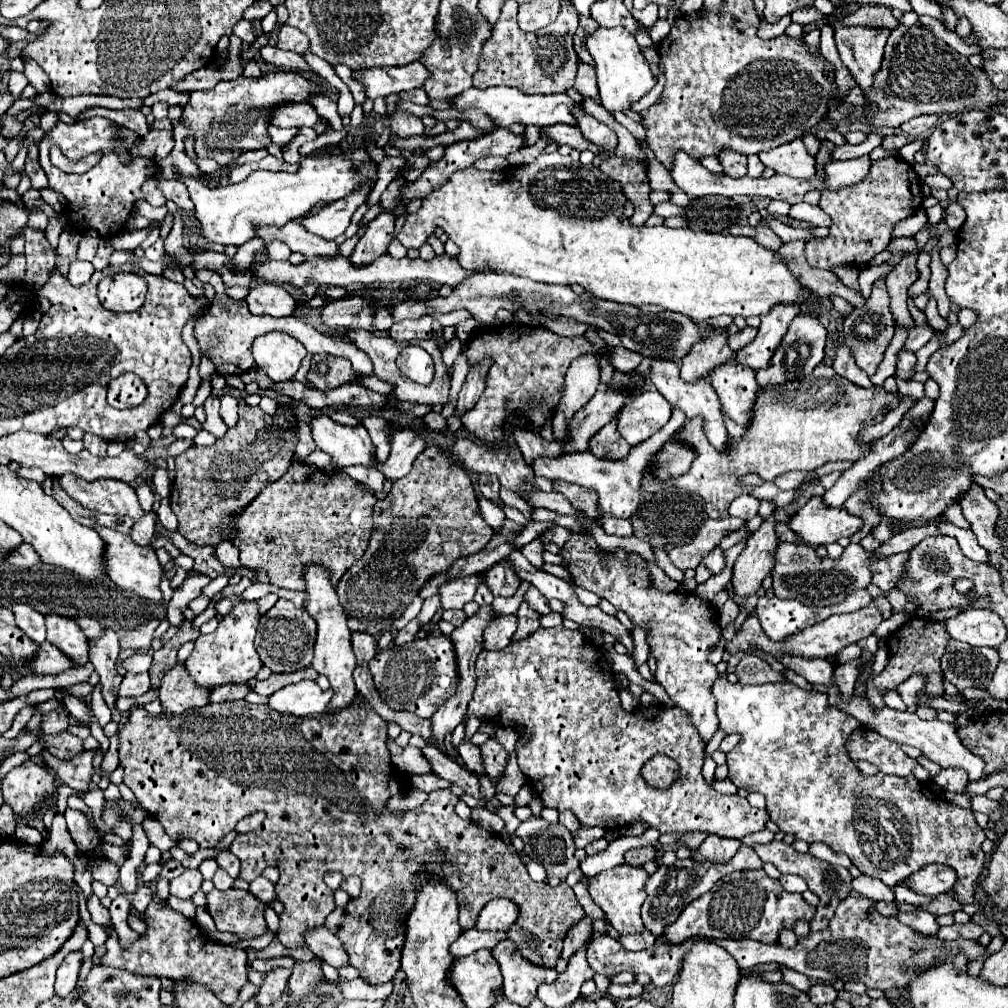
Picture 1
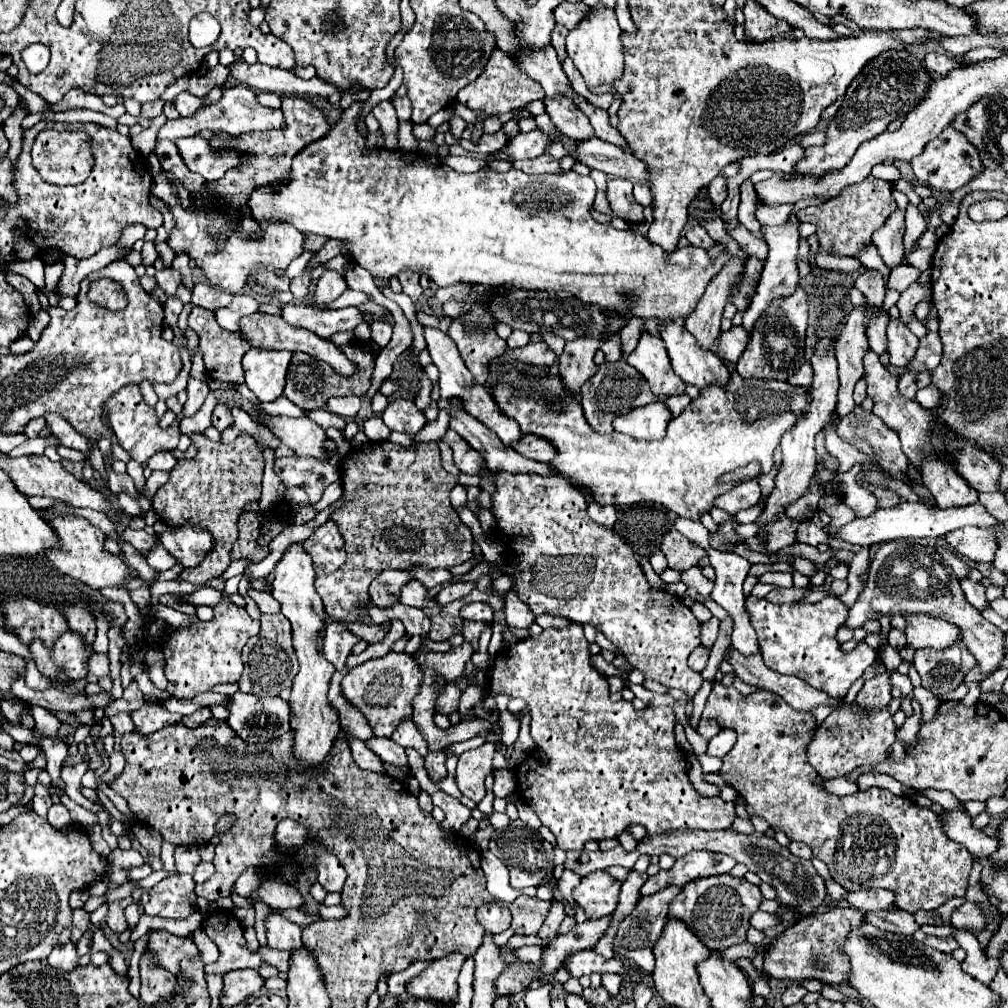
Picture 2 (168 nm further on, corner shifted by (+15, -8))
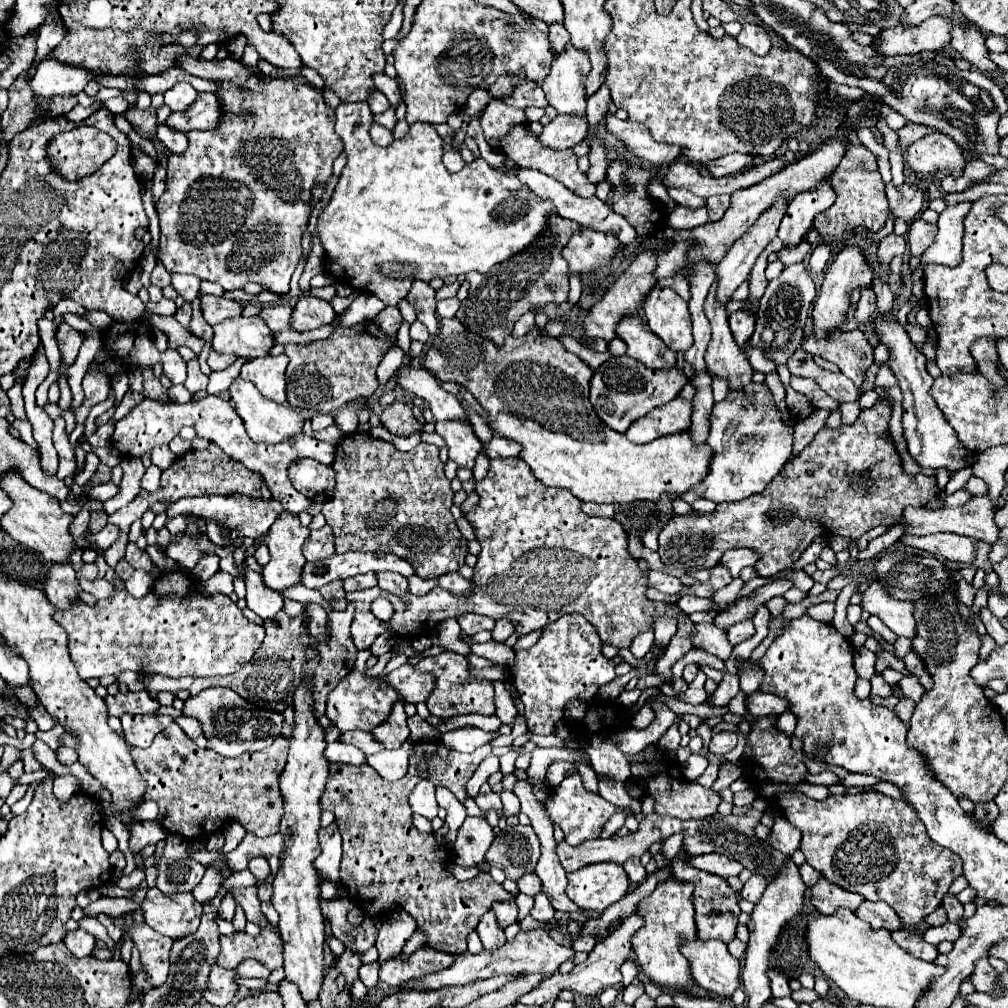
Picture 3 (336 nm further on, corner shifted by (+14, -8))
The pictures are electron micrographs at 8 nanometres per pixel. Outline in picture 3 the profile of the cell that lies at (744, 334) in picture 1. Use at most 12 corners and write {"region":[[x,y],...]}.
{"region":[[748,311],[730,315],[730,331],[740,347],[754,333]]}

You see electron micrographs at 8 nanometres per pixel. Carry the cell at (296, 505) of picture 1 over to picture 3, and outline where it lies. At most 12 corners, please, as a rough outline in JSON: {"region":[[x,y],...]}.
{"region":[[330,525],[310,532],[303,555],[310,562],[334,555]]}

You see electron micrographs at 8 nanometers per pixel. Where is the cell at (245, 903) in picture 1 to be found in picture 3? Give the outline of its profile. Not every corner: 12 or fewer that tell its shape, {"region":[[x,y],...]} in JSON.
{"region":[[272,931],[220,937],[220,967],[244,959],[282,967],[282,939]]}

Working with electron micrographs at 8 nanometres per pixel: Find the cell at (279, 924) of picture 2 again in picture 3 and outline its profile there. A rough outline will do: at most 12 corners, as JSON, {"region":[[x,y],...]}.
{"region":[[256,887],[228,889],[246,919],[262,929],[270,923],[260,911]]}

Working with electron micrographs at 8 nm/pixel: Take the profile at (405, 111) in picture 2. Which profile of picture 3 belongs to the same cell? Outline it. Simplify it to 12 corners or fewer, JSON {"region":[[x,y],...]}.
{"region":[[386,73],[374,79],[378,91],[388,97],[394,107],[400,103],[396,79]]}

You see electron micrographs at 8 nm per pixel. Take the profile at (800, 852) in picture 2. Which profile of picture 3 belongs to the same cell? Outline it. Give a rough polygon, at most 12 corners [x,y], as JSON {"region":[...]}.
{"region":[[778,815],[766,843],[786,855],[798,849],[802,833]]}

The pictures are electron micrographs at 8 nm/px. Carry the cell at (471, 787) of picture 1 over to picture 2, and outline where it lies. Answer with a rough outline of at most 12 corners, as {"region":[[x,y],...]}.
{"region":[[373,737],[367,747],[385,763],[411,777],[405,749],[387,737]]}

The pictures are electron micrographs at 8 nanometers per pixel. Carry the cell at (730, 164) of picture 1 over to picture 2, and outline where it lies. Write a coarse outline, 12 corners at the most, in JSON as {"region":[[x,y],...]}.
{"region":[[717,175],[709,183],[713,203],[723,203],[727,197],[727,179]]}

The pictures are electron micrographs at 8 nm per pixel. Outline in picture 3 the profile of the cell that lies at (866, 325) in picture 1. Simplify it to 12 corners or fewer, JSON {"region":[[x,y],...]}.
{"region":[[890,233],[878,245],[880,263],[906,251],[904,237]]}

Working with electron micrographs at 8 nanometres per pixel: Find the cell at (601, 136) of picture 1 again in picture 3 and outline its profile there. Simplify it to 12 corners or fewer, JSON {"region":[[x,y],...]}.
{"region":[[566,45],[542,83],[562,115],[584,115],[586,51]]}

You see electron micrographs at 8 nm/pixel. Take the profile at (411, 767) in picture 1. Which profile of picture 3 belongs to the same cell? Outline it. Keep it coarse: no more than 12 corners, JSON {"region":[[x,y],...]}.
{"region":[[330,743],[324,757],[330,763],[366,763],[362,751],[346,743]]}

